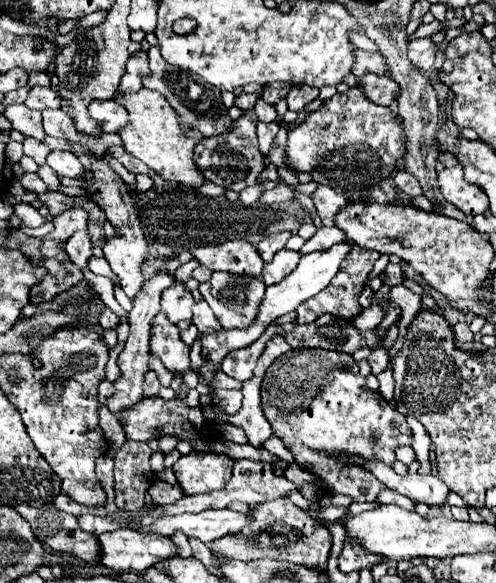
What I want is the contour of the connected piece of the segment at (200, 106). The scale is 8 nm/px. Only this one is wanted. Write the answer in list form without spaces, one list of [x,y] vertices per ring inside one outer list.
[[[151,47],[147,51],[147,55],[149,55],[151,71],[143,77],[143,85],[165,95],[165,99],[177,111],[179,123],[185,129],[185,133],[191,129],[197,129],[203,135],[203,139],[209,139],[209,137],[217,137],[221,133],[227,133],[233,127],[233,119],[229,117],[229,109],[221,101],[219,89],[213,89],[213,85],[205,83],[201,77],[197,77],[193,73],[191,73],[191,79],[187,79],[187,73],[183,73],[181,69],[175,69],[167,61],[163,61],[159,47]]]

